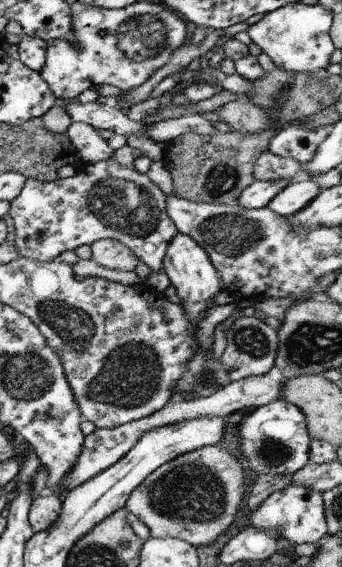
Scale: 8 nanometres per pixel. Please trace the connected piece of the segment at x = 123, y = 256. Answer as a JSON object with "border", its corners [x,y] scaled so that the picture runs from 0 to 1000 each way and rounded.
{"border":[[[292,422],[269,427],[260,436],[263,457],[304,473],[380,480],[404,466],[392,446],[342,423]]]}

